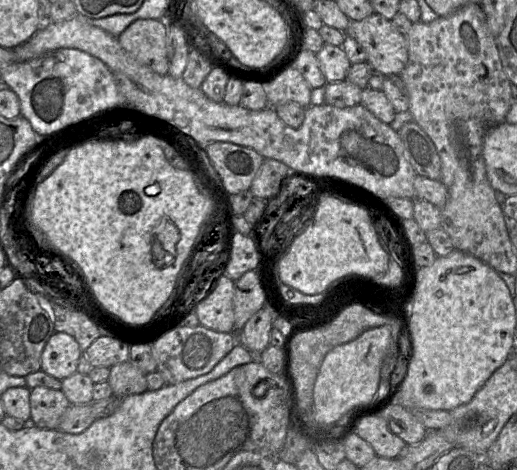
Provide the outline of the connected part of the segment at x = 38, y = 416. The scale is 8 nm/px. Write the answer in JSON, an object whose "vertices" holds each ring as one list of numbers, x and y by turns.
{"vertices":[[36,386,30,390,30,418,42,429,58,429,60,418,70,405,61,389]]}

